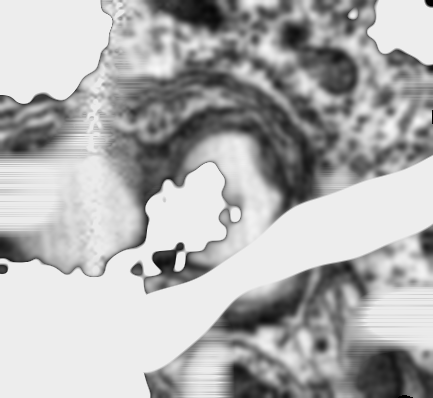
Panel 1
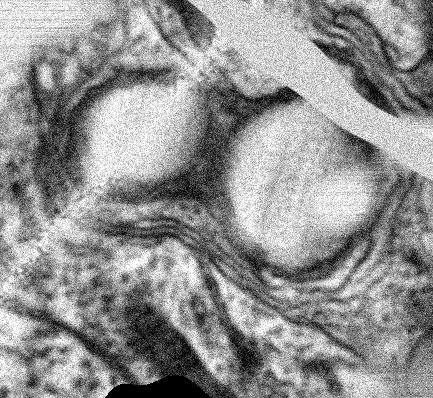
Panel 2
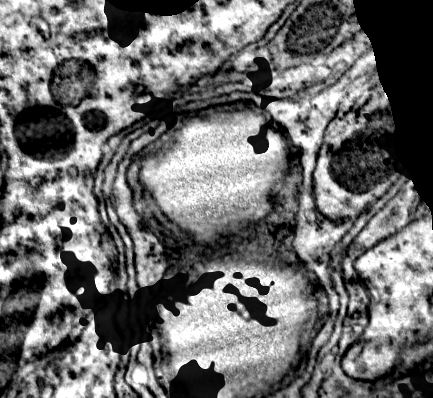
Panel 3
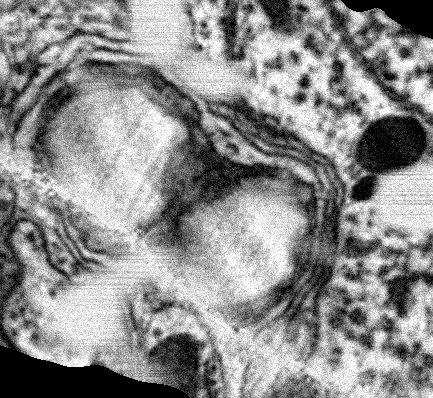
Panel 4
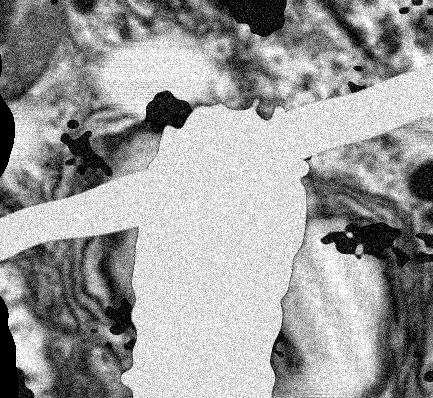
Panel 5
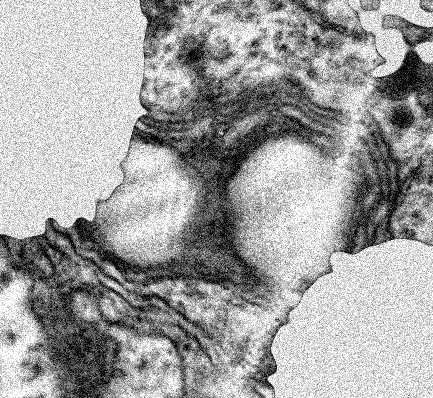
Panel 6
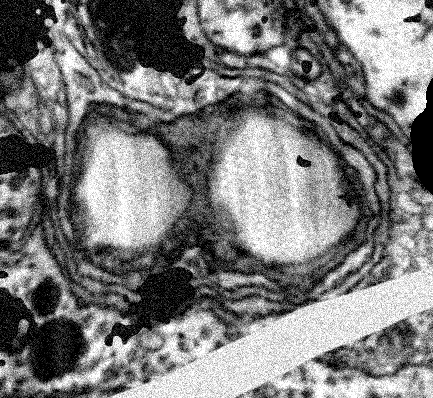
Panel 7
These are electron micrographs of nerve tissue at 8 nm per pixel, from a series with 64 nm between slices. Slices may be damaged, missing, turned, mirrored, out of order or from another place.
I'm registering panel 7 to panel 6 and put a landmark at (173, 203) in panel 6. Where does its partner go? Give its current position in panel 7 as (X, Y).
(240, 186)

